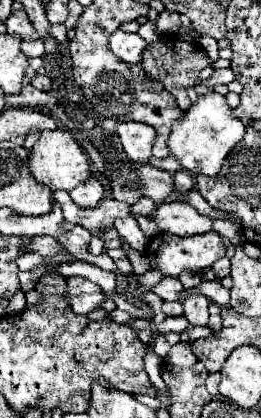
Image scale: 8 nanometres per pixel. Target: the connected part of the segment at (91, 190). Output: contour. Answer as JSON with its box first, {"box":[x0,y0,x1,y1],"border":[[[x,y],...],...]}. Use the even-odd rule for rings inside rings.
{"box":[69,179,103,209],"border":[[[91,179],[89,183],[75,187],[69,195],[71,195],[73,203],[81,205],[83,209],[93,209],[93,207],[99,205],[99,201],[103,197],[103,187],[97,179]]]}

